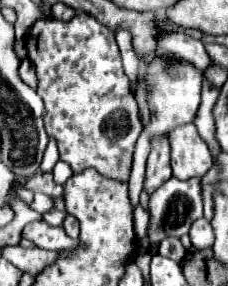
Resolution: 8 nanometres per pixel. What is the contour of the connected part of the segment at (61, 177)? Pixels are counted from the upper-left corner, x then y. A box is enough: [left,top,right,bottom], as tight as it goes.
[53,160,73,184]

